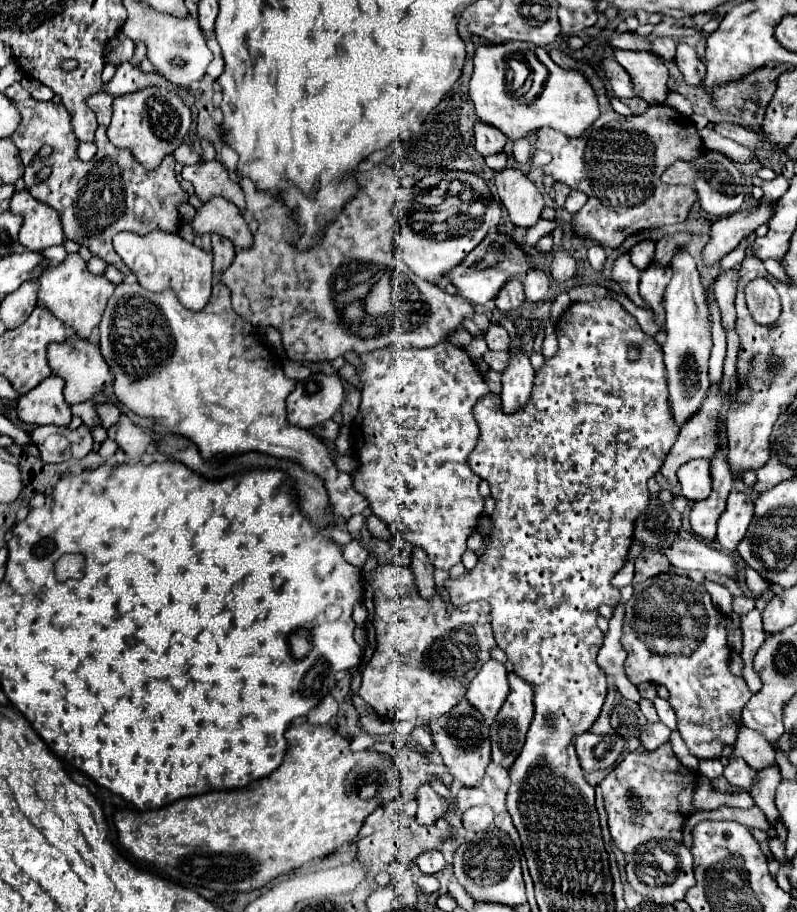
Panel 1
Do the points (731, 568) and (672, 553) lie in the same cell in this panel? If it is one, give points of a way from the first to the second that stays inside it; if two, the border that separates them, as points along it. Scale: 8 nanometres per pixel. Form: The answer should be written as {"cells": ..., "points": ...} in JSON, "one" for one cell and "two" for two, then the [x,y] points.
{"cells":"one","points":[[696,558]]}

